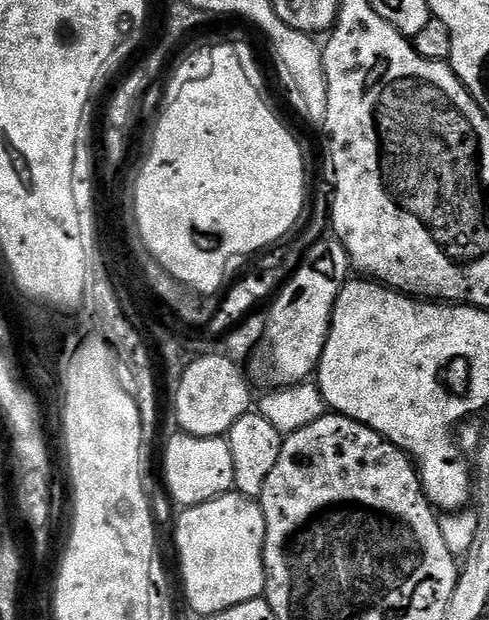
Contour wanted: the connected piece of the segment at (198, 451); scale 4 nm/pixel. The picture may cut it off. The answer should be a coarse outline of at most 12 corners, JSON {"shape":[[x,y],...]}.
{"shape":[[184,432],[166,445],[179,506],[234,489],[225,436]]}

